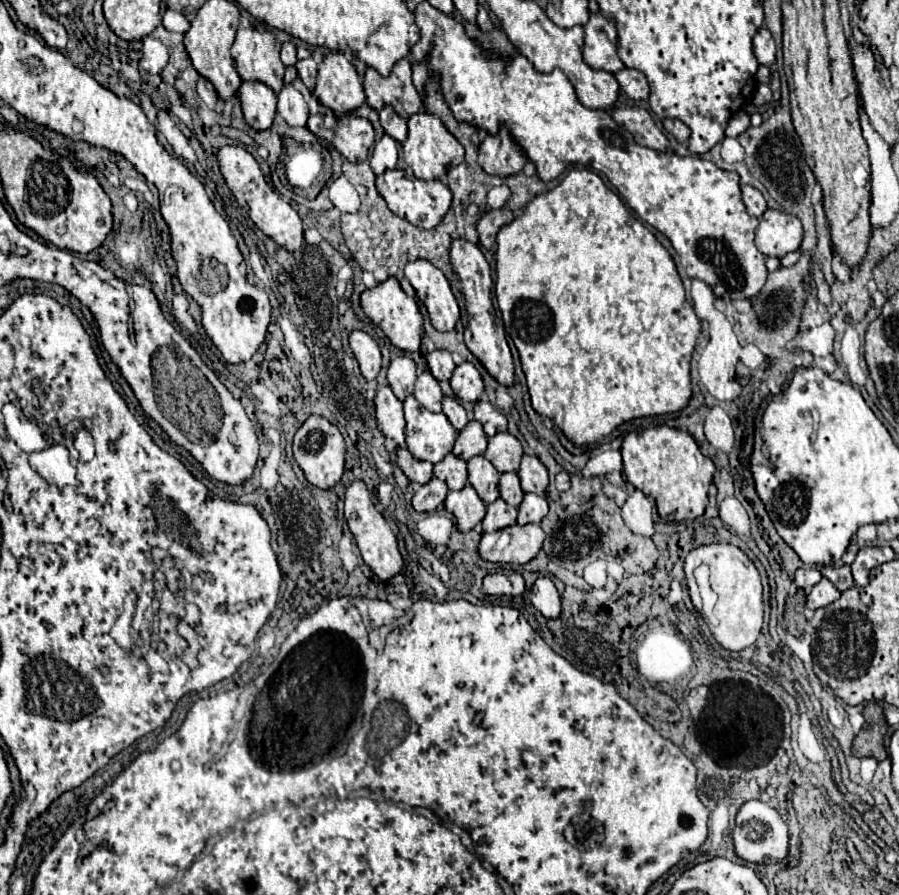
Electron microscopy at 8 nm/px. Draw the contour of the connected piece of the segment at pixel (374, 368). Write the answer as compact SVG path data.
M353 330L349 334L349 346L359 362L359 368L365 380L375 380L381 368L381 350L375 338L363 330Z

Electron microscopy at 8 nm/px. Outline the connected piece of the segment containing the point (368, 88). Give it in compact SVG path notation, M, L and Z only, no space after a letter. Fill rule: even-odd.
M401 60L395 64L393 72L385 78L375 68L367 68L363 78L363 88L367 96L367 104L375 110L383 106L393 106L399 116L409 118L421 110L421 96L411 82L411 64L409 60Z

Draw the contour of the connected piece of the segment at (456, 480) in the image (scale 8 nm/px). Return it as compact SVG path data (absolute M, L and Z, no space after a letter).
M449 452L441 462L435 464L435 478L445 480L449 490L461 490L467 484L467 462Z

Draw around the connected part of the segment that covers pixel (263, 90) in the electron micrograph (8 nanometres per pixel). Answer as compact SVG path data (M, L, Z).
M243 82L239 88L243 116L255 130L267 130L277 112L277 94L263 82Z

